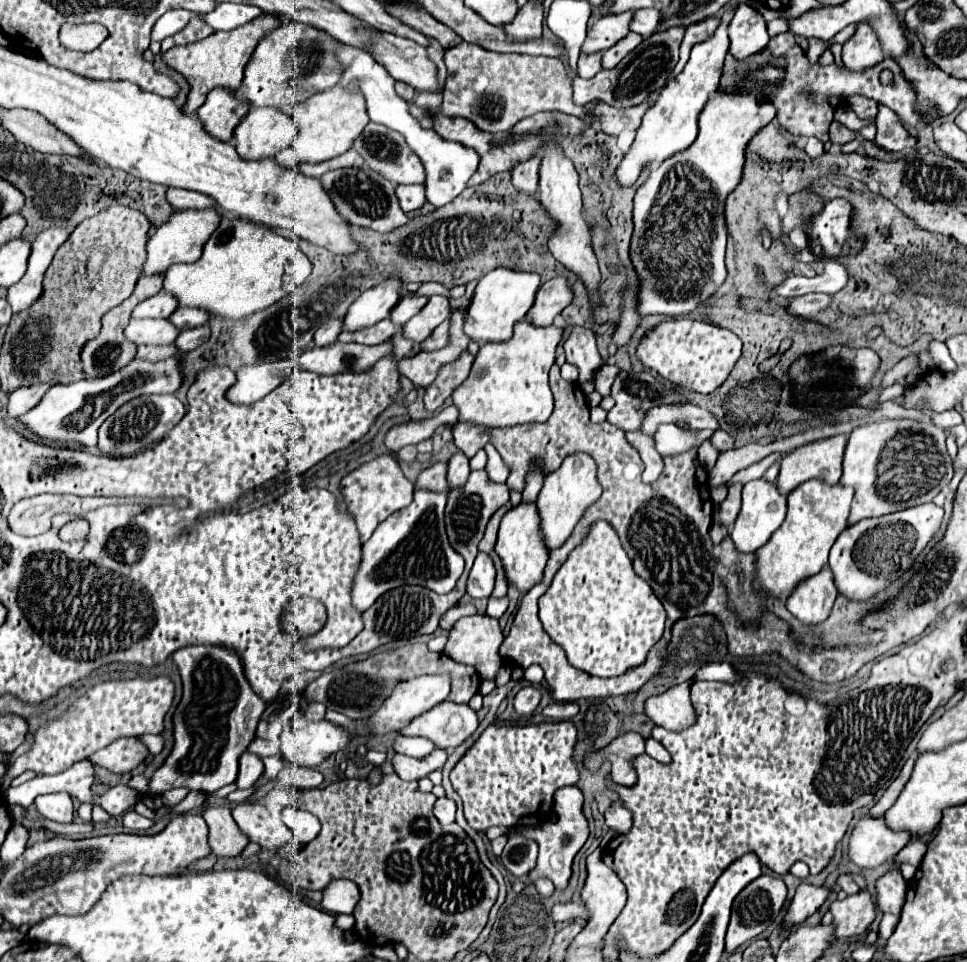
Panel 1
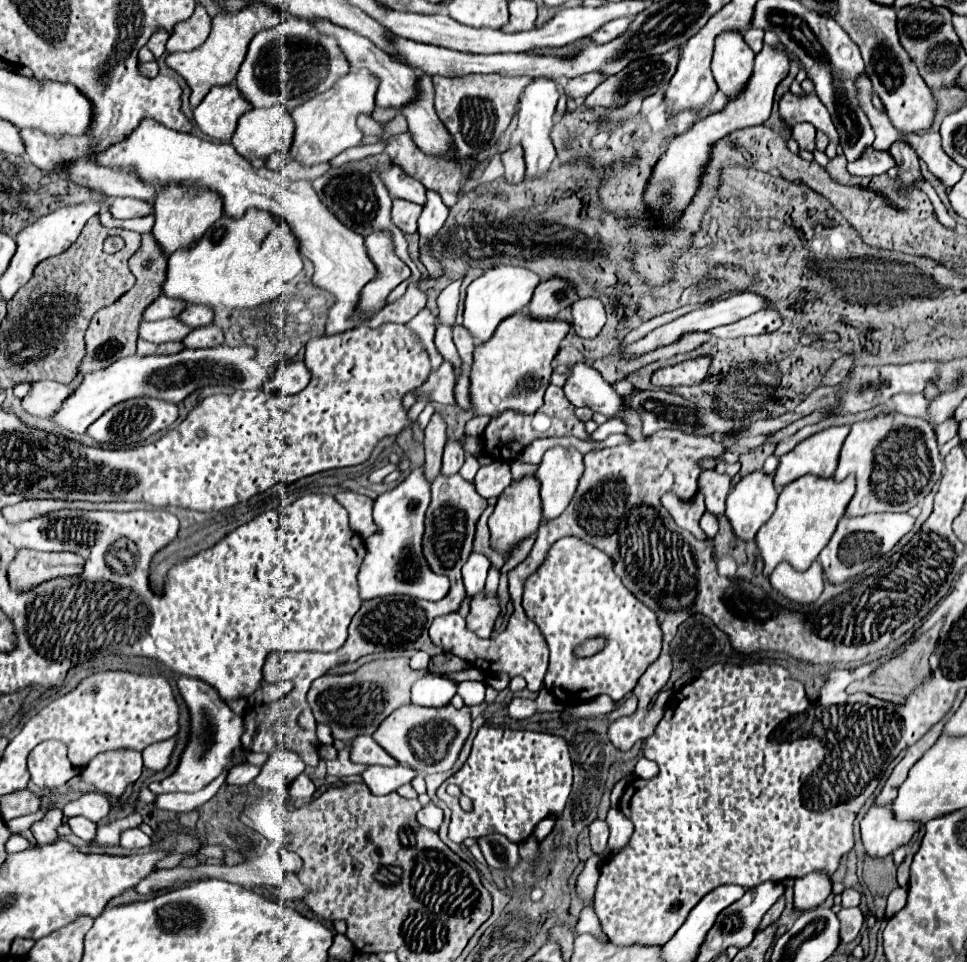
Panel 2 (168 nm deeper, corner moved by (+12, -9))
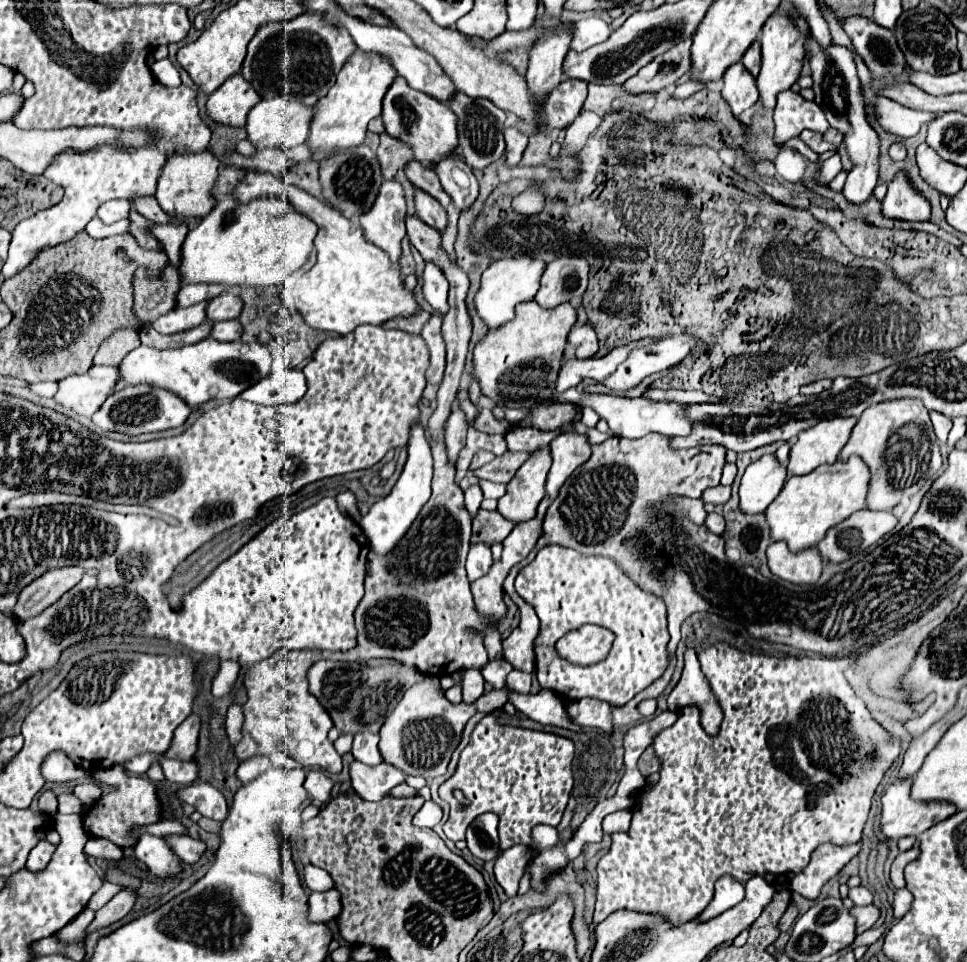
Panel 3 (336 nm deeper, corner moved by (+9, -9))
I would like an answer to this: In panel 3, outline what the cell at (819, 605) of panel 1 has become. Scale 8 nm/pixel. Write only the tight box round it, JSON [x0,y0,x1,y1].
[767,542,823,584]

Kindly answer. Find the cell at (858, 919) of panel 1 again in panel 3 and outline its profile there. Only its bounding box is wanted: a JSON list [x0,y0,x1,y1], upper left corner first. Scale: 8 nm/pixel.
[851,904,879,934]

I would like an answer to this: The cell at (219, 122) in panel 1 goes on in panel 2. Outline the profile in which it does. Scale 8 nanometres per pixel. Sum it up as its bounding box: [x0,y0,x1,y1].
[194,84,252,142]

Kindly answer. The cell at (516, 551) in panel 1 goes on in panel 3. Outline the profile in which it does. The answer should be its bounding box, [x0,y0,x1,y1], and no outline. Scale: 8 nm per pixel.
[497,448,551,524]

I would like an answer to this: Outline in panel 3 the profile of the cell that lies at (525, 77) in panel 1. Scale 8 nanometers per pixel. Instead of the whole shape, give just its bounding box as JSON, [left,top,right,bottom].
[447,92,505,168]

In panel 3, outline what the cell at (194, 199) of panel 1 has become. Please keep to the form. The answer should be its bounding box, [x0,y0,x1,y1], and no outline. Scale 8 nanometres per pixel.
[97,200,131,224]

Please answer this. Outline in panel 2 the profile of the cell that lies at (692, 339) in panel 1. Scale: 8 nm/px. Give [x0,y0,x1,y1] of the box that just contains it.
[652,356,710,386]

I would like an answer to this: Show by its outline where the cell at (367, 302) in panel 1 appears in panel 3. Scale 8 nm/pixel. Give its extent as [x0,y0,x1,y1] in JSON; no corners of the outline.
[361,182,405,262]

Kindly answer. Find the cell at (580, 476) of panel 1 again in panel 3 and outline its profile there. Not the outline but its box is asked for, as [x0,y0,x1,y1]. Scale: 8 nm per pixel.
[547,430,591,500]

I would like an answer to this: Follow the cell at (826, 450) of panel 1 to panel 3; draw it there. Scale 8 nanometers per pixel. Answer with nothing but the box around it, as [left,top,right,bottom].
[787,418,857,476]

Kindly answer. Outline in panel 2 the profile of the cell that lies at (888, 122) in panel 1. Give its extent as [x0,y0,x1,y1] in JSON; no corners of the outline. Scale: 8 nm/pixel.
[848,148,894,176]

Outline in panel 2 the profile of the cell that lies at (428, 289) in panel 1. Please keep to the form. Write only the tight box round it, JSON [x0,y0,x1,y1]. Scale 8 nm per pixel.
[452,326,474,366]

